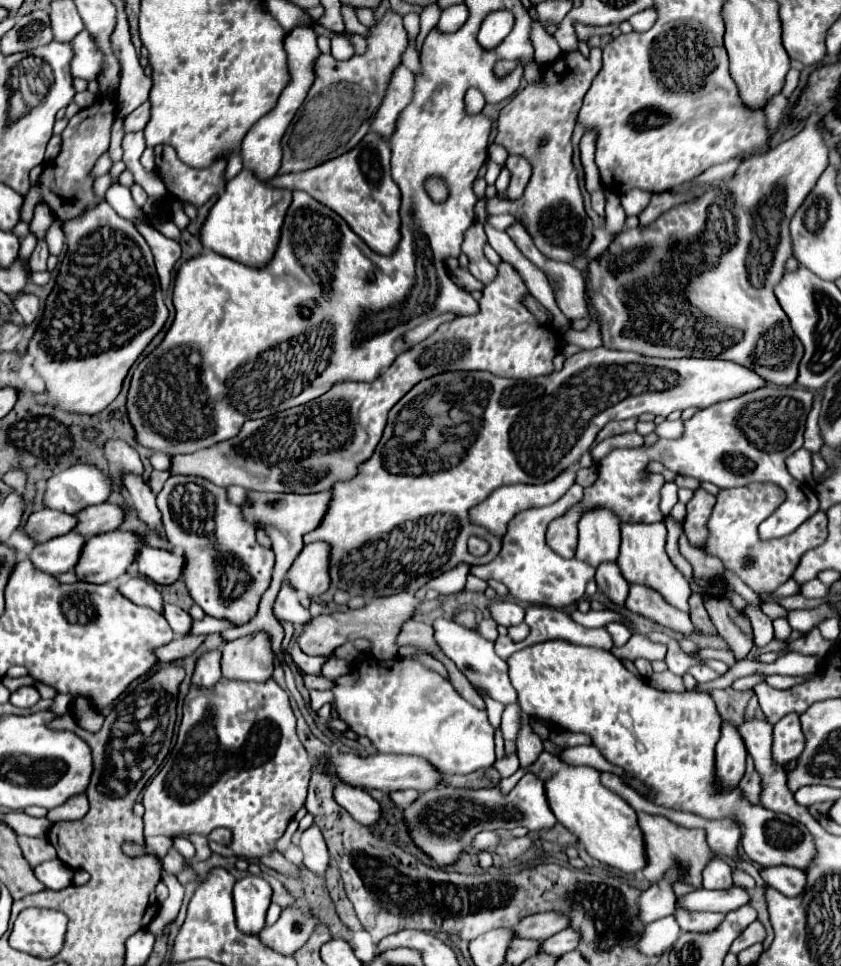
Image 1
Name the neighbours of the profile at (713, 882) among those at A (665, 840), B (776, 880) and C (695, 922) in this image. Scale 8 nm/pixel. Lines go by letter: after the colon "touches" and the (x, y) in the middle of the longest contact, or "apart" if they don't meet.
A: touches (703, 869)
B: apart
C: apart

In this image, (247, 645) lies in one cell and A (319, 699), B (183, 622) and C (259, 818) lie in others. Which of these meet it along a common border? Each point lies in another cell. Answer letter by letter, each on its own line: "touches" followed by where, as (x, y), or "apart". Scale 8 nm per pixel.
A: apart
B: apart
C: touches (245, 681)

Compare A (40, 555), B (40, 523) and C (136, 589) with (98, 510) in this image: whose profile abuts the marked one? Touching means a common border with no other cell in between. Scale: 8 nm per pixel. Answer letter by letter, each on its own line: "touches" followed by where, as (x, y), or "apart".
A: touches (79, 534)
B: touches (75, 522)
C: apart

